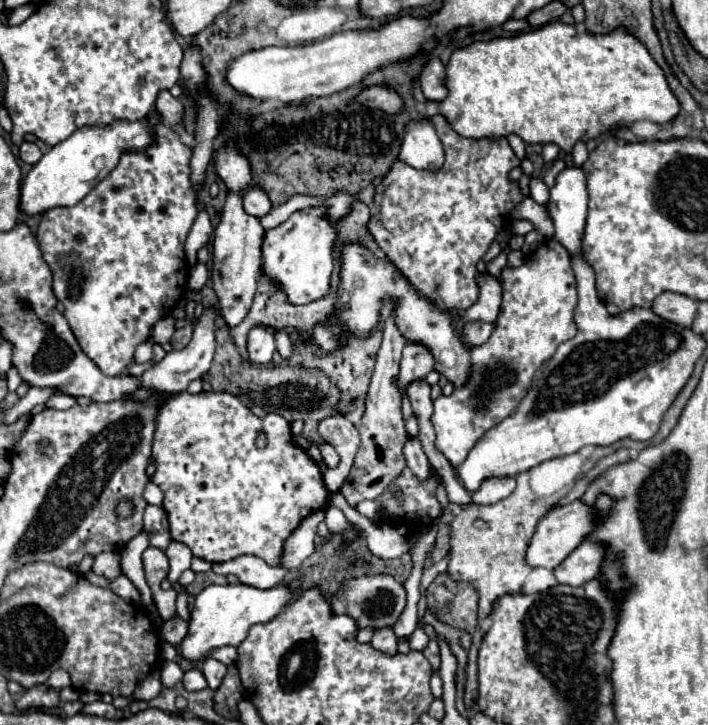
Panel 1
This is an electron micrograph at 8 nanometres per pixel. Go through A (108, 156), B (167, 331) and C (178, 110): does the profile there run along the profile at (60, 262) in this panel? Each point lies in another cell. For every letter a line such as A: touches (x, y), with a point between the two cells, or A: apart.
A: touches (110, 170)
B: touches (155, 323)
C: touches (162, 118)

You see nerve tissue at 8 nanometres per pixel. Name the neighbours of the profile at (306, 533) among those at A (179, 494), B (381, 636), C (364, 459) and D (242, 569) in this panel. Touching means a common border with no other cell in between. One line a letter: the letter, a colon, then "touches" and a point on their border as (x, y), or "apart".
A: touches (294, 532)
B: apart
C: apart
D: touches (287, 568)

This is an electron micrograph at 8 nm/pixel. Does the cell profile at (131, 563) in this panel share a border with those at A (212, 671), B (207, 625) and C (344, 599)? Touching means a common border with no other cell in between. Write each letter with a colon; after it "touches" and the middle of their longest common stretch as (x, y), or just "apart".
A: apart
B: apart
C: apart

